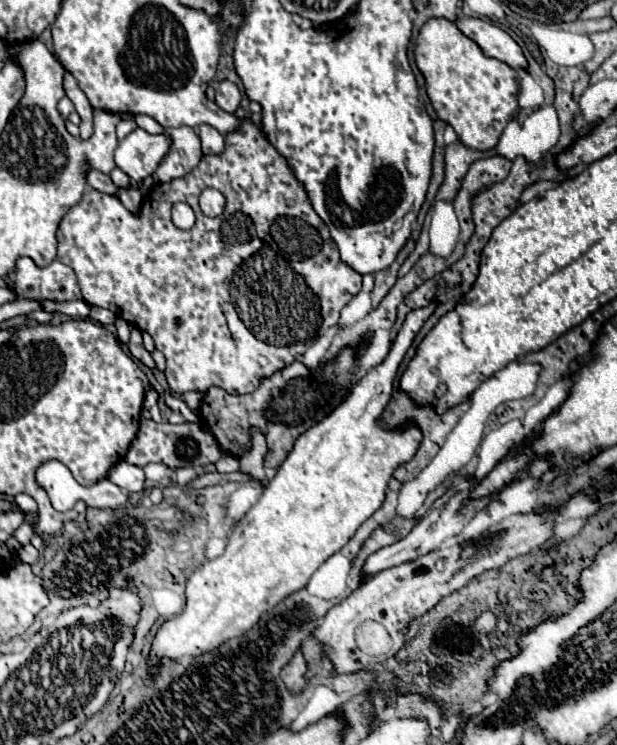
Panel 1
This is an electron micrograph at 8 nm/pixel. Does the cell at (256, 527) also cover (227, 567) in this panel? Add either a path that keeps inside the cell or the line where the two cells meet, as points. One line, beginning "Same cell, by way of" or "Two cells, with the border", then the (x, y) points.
Same cell, by way of (246, 548)

